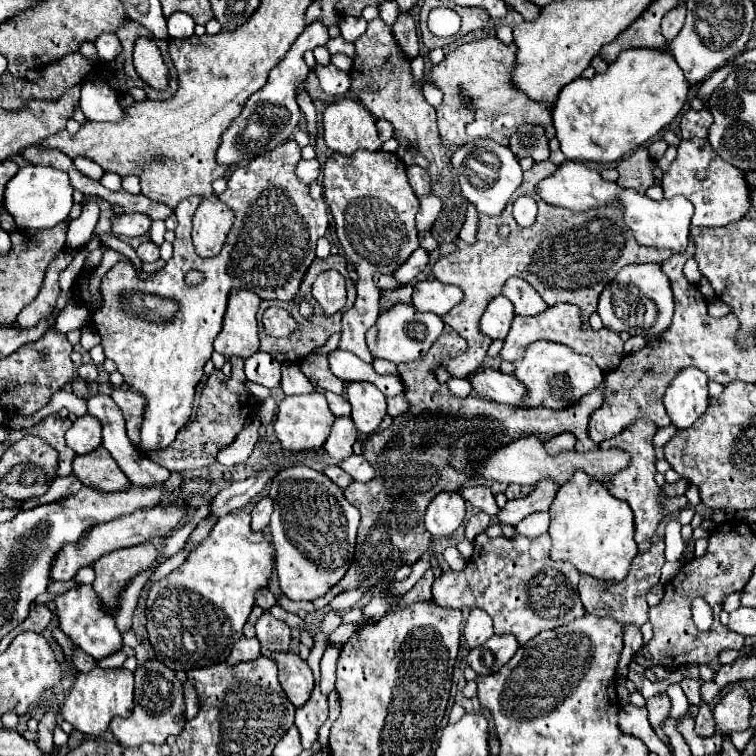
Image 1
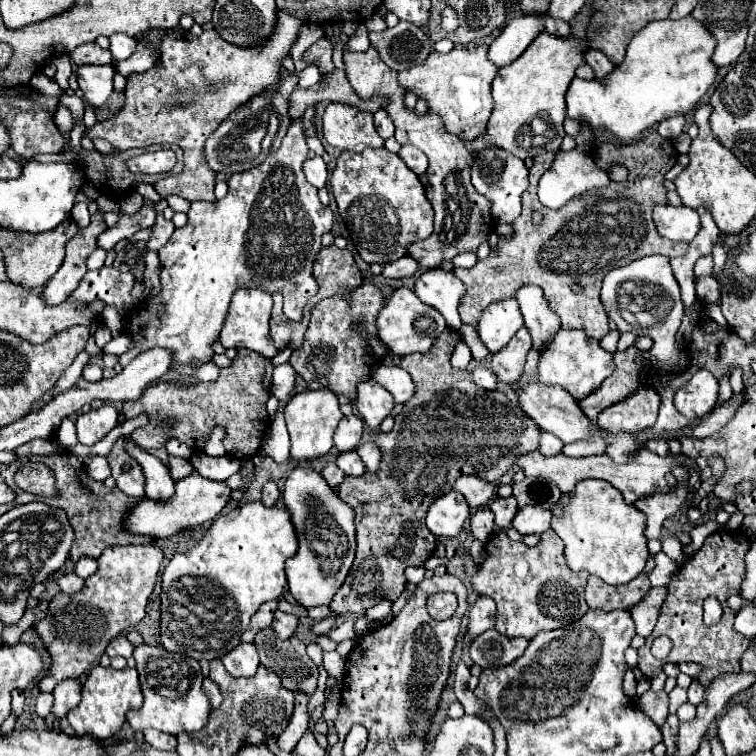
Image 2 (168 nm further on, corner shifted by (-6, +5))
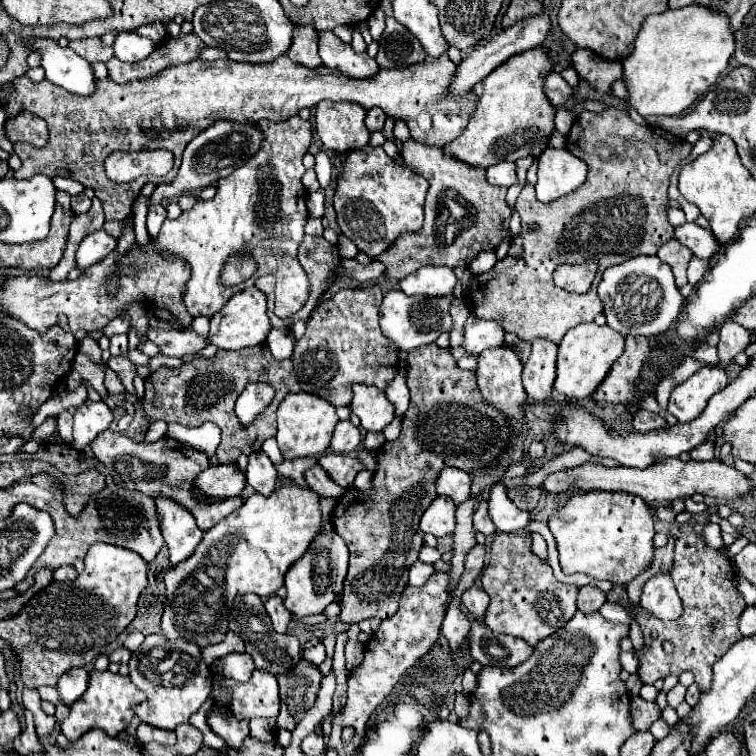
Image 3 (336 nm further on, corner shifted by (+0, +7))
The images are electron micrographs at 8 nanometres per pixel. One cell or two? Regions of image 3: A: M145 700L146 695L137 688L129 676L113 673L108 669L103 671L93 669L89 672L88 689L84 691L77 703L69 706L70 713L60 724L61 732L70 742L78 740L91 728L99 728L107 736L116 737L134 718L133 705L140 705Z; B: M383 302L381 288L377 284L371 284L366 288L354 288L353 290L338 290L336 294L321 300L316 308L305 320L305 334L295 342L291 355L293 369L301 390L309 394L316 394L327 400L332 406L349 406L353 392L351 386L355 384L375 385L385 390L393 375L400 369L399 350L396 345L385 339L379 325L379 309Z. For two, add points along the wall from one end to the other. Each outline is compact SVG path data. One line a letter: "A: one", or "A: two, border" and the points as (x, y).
A: one
B: one

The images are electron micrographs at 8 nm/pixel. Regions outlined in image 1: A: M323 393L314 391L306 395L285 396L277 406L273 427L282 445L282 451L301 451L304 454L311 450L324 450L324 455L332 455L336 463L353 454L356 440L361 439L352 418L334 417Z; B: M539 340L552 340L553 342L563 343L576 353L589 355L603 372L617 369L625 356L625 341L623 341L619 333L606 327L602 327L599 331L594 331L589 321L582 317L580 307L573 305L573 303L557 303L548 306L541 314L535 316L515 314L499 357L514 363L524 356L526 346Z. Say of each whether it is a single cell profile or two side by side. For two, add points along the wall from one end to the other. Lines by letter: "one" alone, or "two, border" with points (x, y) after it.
A: two, border (337, 418), (331, 424), (322, 448)
B: one

